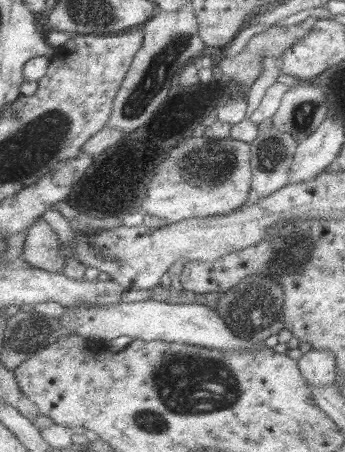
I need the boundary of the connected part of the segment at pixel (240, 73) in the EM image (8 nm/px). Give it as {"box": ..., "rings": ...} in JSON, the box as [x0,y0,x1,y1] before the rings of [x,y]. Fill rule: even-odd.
{"box":[218,16,318,88],"rings":[[[311,16],[301,24],[269,28],[253,36],[246,47],[232,58],[223,59],[218,63],[224,74],[243,82],[249,88],[263,72],[263,59],[282,59],[287,50],[293,49],[297,42],[307,38],[315,28],[318,18]]]}

